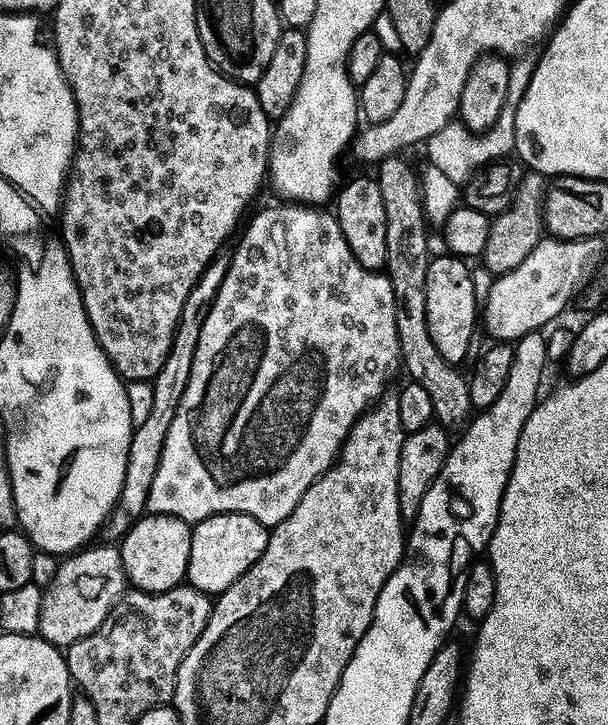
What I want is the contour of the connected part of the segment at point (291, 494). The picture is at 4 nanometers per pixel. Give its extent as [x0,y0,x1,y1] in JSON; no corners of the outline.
[148,206,401,530]

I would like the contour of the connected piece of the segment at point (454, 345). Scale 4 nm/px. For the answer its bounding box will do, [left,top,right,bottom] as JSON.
[426,254,478,366]

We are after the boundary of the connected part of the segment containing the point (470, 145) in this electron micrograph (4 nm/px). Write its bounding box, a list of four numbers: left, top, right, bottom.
[426,64,533,186]

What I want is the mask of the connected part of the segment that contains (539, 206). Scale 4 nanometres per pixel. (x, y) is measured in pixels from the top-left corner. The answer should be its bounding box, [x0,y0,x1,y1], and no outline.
[482,171,549,277]

